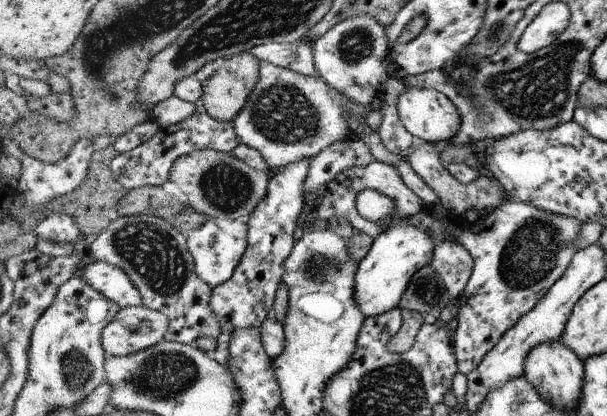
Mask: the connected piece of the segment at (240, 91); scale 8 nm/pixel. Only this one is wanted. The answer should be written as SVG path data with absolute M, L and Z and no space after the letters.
M250 51L220 60L215 75L205 83L205 95L202 101L206 111L217 121L227 121L232 124L250 99L250 93L254 91L259 75L261 75L261 62L259 58L253 57Z

